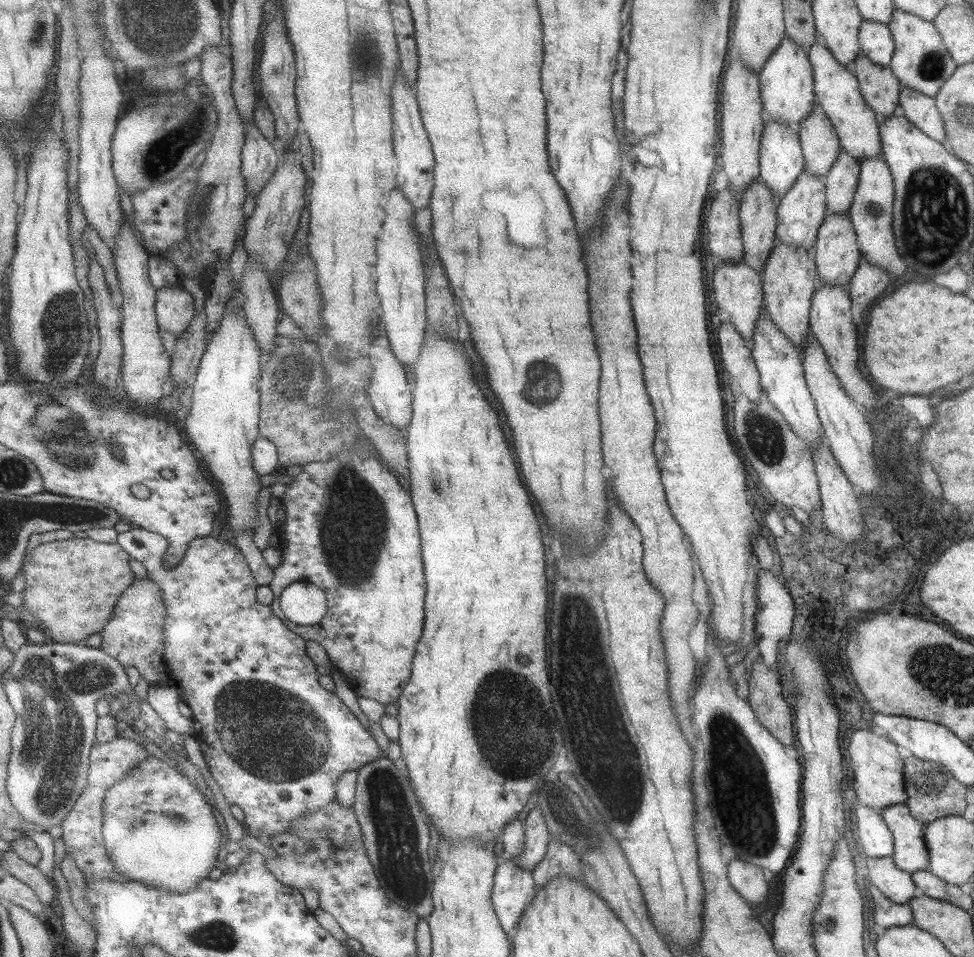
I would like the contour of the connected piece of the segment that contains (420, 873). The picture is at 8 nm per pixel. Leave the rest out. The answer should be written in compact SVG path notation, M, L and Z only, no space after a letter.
M382 757L364 765L358 772L353 809L362 823L364 841L382 888L392 900L418 913L420 918L430 918L436 911L435 865L430 856L432 832L426 820L428 814L424 814L424 808L421 809L420 797L412 784L410 771L397 761Z

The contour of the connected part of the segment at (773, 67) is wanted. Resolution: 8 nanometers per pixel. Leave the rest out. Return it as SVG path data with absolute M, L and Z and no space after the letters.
M787 35L780 47L770 54L766 64L762 66L759 80L764 116L767 119L798 127L817 105L812 63L807 52L798 47Z

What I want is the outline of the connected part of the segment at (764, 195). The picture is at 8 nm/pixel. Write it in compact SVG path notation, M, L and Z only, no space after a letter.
M760 176L742 192L740 208L740 228L742 228L742 242L744 242L743 261L761 274L765 270L766 260L773 252L776 240L776 227L778 226L777 205L774 192L766 186Z

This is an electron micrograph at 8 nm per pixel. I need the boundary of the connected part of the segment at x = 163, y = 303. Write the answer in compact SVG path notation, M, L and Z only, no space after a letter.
M182 283L179 287L159 289L157 312L161 330L180 338L186 334L197 316L196 298Z

